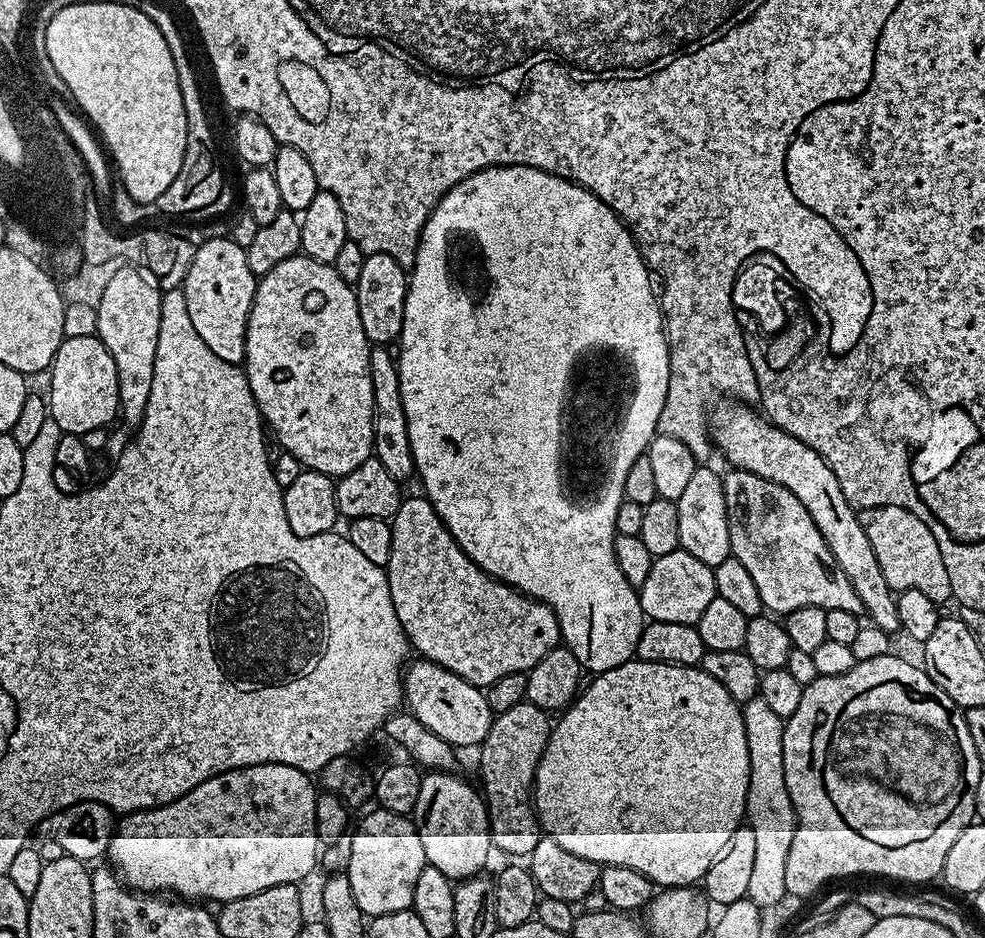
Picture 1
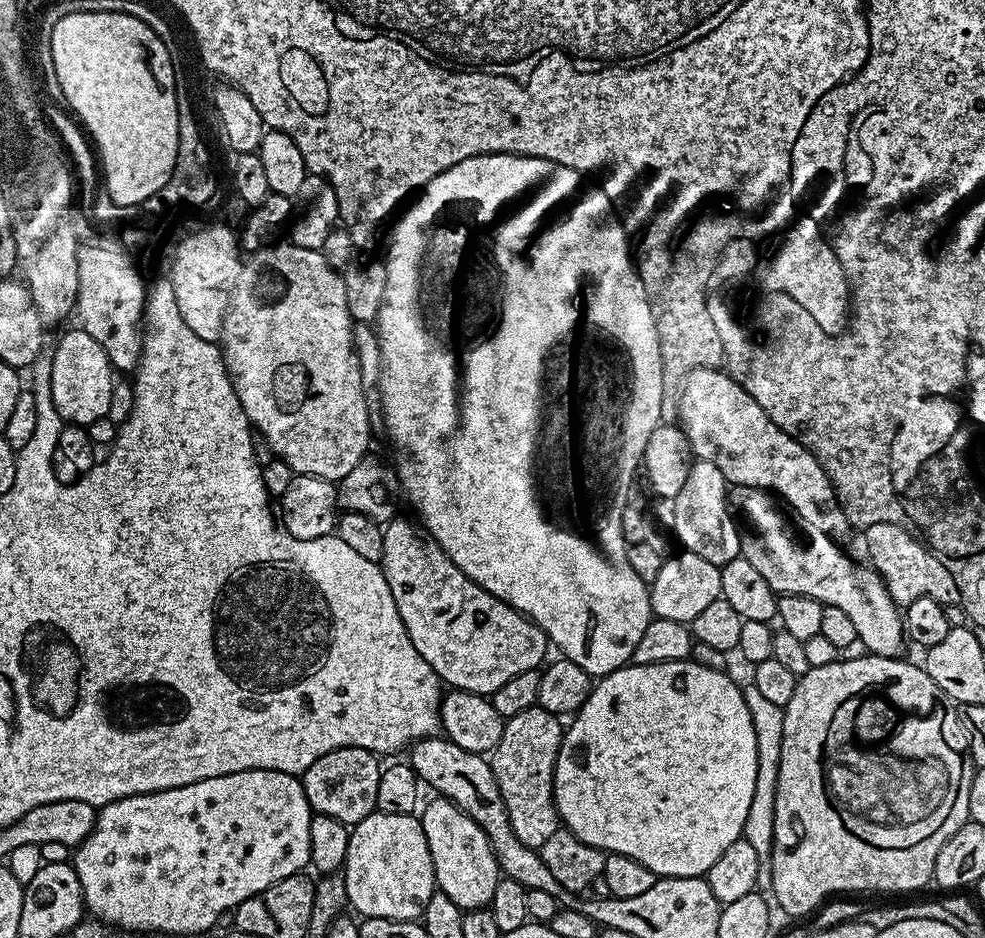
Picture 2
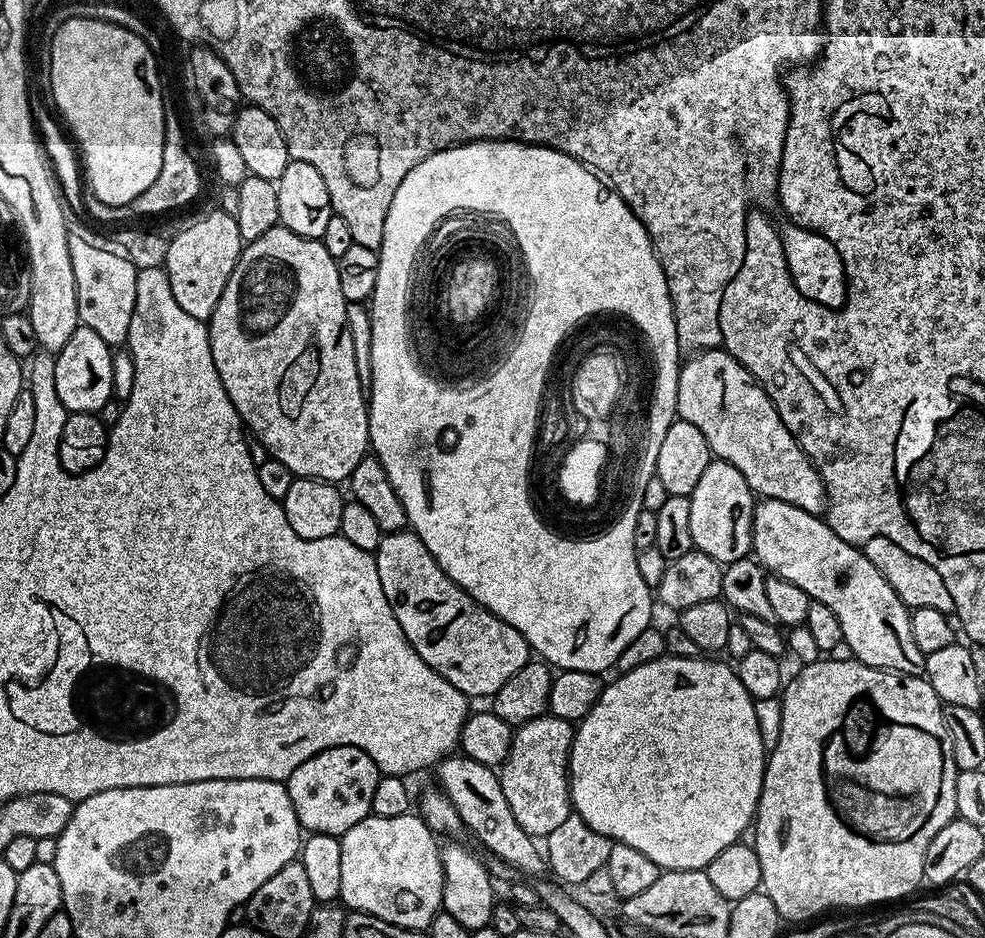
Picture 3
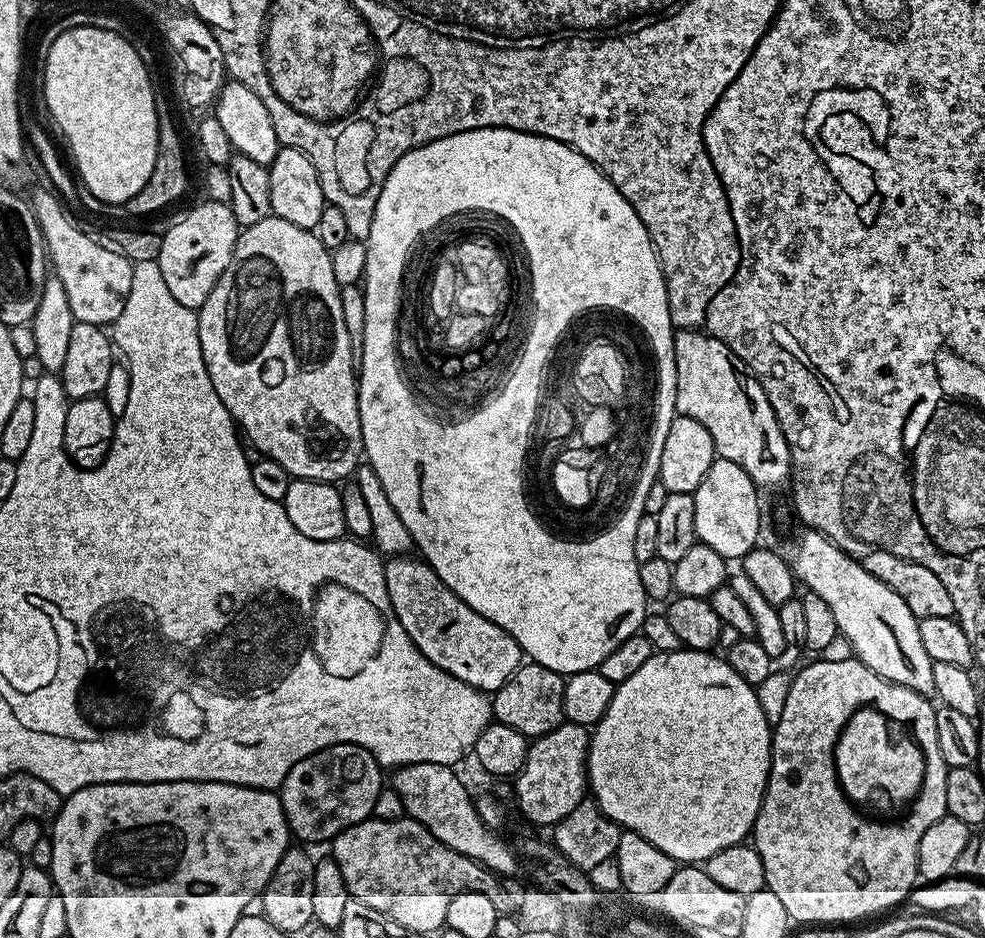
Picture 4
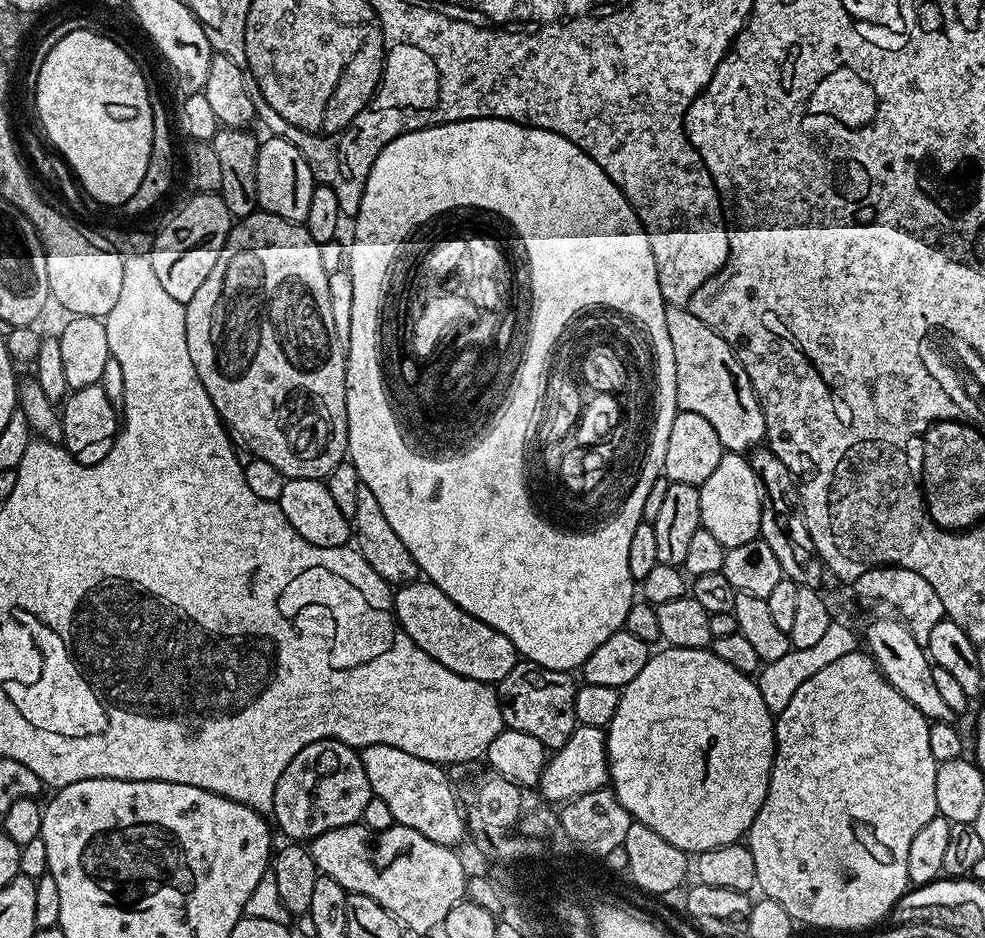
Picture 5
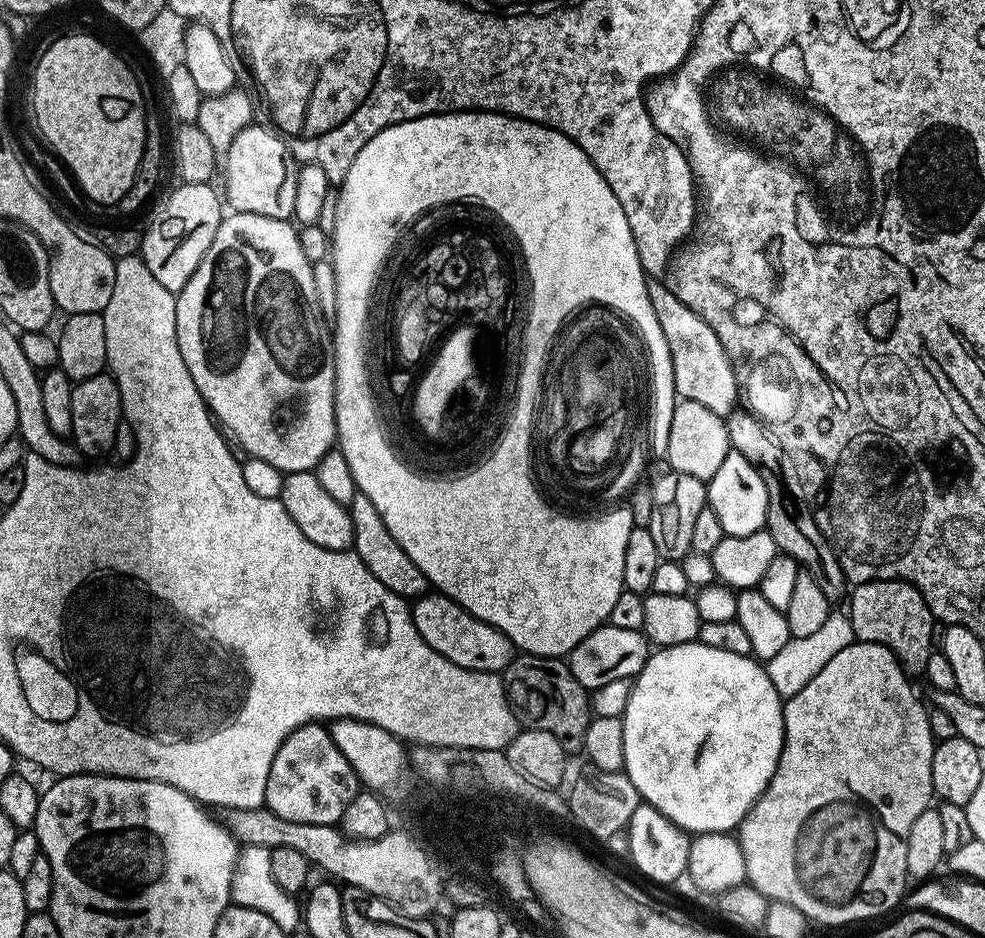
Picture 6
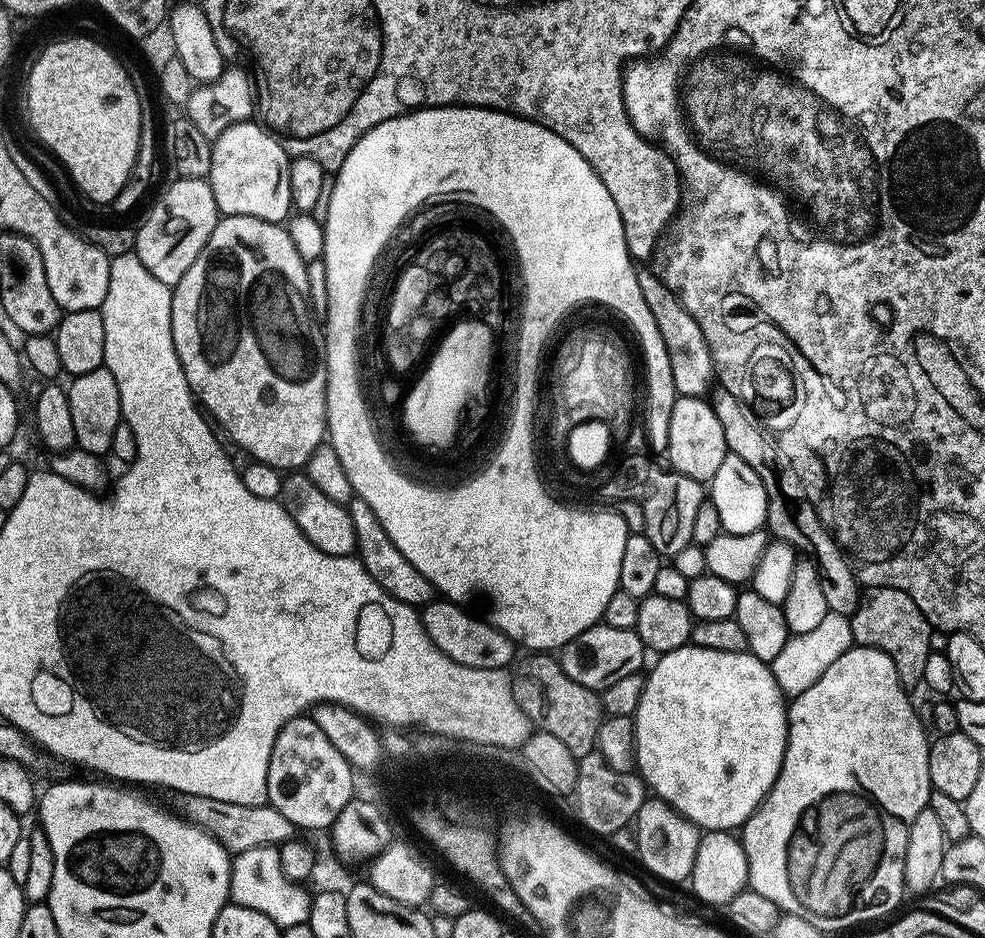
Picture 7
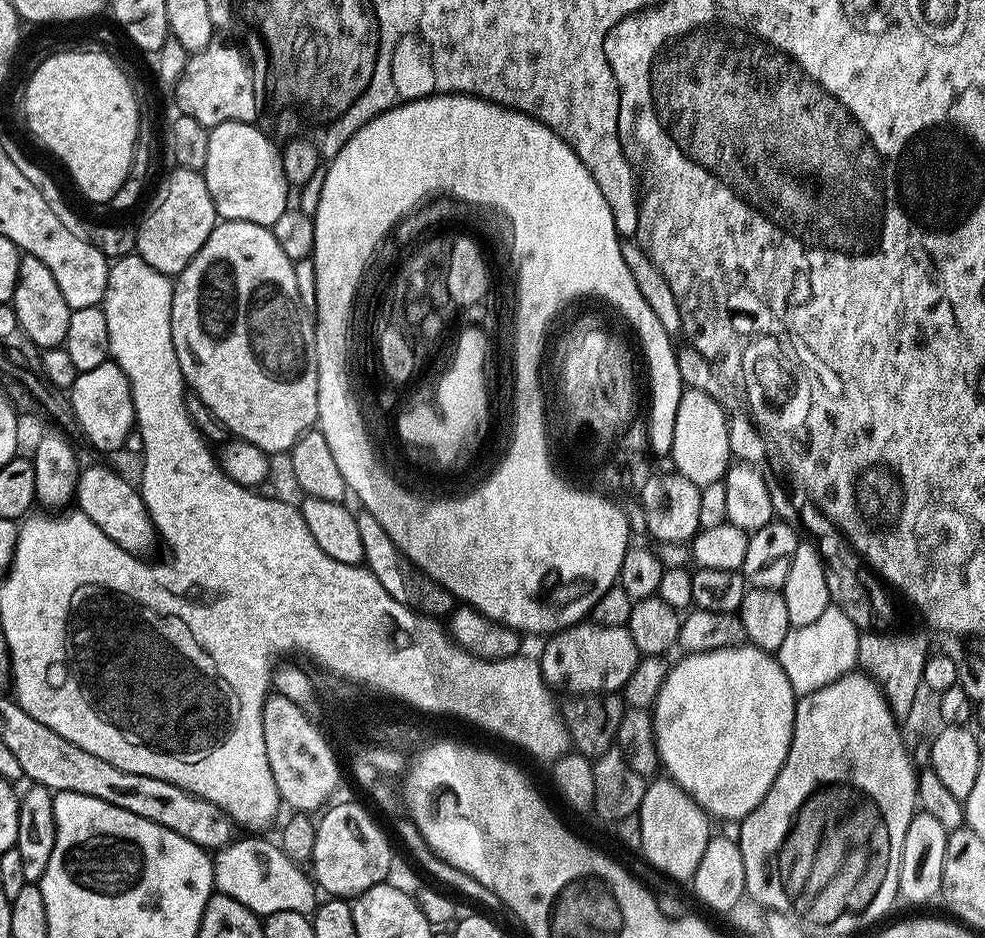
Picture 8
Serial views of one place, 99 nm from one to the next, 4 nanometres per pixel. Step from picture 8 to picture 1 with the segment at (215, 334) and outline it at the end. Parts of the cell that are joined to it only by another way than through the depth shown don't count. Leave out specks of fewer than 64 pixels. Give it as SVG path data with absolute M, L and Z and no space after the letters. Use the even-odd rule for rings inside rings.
M297 254L286 258L286 262L278 262L274 270L259 277L246 326L242 367L265 425L276 431L279 447L294 454L307 471L339 478L362 466L362 462L373 455L371 353L372 348L362 330L362 318L358 318L353 285L344 281L333 265Z

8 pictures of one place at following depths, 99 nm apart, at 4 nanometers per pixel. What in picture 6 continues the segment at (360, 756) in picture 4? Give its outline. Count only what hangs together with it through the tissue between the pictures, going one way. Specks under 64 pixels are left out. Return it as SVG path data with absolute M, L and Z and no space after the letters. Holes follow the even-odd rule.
M313 722L294 729L282 742L278 754L274 754L274 762L270 766L270 778L266 778L264 803L271 812L278 814L278 818L286 818L290 822L336 826L343 821L346 806L350 806L350 802L358 795L361 788L362 785L353 772L350 762L338 750L329 729L323 723Z

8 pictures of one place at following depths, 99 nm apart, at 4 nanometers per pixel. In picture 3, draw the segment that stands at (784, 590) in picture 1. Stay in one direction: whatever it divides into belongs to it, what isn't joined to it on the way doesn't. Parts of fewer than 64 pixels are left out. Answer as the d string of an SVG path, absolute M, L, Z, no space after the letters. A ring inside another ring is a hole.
M761 499L755 505L752 513L752 552L755 559L771 575L786 578L786 582L794 582L794 586L799 586L801 590L806 590L809 600L817 600L826 606L830 606L830 610L834 610L834 615L838 617L838 622L842 625L842 634L844 635L844 643L850 646L853 657L859 660L861 664L870 666L871 668L884 668L887 672L901 672L907 676L924 676L924 661L926 654L922 650L918 650L918 645L914 643L914 634L910 634L910 610L898 598L898 594L894 594L894 590L890 586L890 582L886 582L886 578L882 578L882 574L878 574L878 570L874 570L874 566L870 562L870 558L864 556L863 551L857 545L842 542L842 538L838 538L838 534L834 534L834 530L827 524L817 513L807 512L793 504L787 504L781 500Z

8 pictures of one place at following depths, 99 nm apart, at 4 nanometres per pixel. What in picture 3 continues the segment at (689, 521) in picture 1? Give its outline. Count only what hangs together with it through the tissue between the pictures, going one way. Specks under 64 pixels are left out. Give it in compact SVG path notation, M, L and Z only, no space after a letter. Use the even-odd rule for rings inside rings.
M713 459L702 470L690 497L690 534L695 551L714 558L721 566L745 559L752 552L754 493L746 478L724 460Z

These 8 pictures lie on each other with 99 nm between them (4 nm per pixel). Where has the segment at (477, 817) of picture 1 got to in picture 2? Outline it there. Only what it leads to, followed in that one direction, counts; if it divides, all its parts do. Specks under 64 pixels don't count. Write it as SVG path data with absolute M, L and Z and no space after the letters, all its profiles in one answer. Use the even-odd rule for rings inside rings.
M432 799L436 800L430 801L425 806L424 813L422 813L422 808L418 819L428 839L430 858L434 862L434 870L436 871L437 889L444 892L446 898L450 898L450 902L454 902L462 910L487 909L494 898L494 886L498 886L498 882L502 878L500 863L496 861L494 850L490 846L482 826L478 826L478 822L474 822L474 818L470 818L470 814L463 812L457 804L452 803L450 800Z

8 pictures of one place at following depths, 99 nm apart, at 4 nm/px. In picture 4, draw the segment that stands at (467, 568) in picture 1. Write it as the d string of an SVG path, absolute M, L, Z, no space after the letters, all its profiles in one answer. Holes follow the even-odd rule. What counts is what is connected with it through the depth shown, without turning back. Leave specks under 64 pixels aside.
M411 555L398 556L389 559L384 564L386 590L390 594L394 614L398 618L398 622L402 622L402 630L406 630L406 634L412 639L416 649L431 664L446 670L454 678L480 689L485 694L494 694L514 675L522 663L522 653L518 642L514 638L510 638L510 634L506 634L506 630L502 630L494 622L482 618L482 614L470 610L470 606L466 606L466 602L462 602L462 598L455 596L442 582L442 578L438 578L438 574L434 574L434 570L425 564L423 559L412 559Z

